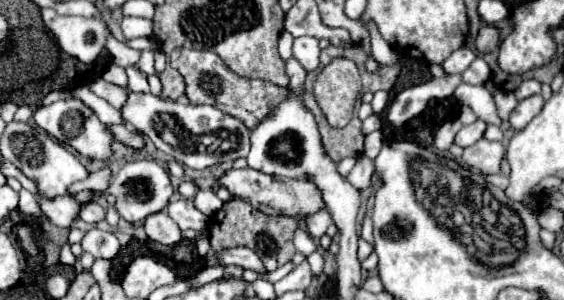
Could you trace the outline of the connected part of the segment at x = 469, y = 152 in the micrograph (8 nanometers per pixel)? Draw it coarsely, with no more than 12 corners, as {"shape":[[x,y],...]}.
{"shape":[[486,138],[464,148],[462,160],[484,174],[498,174],[502,142]]}

